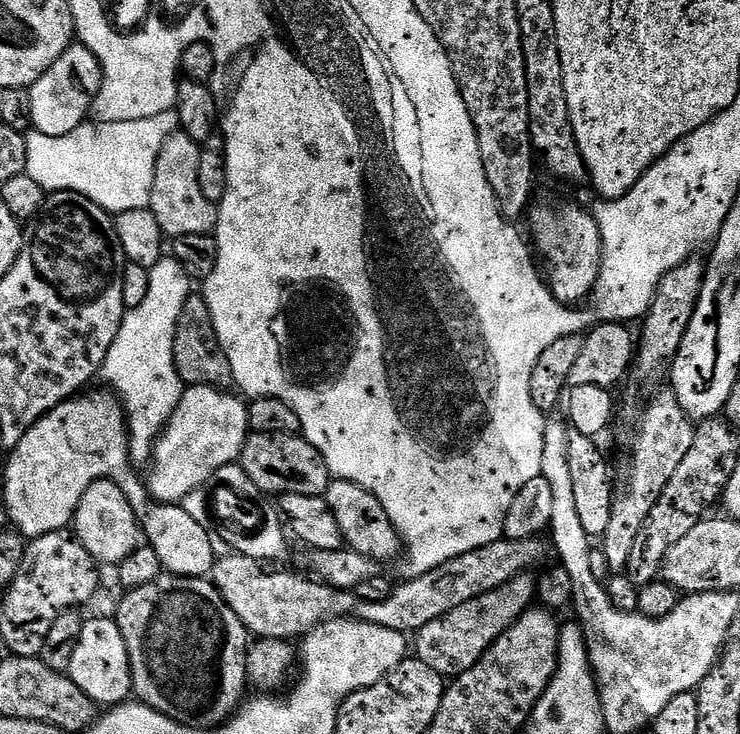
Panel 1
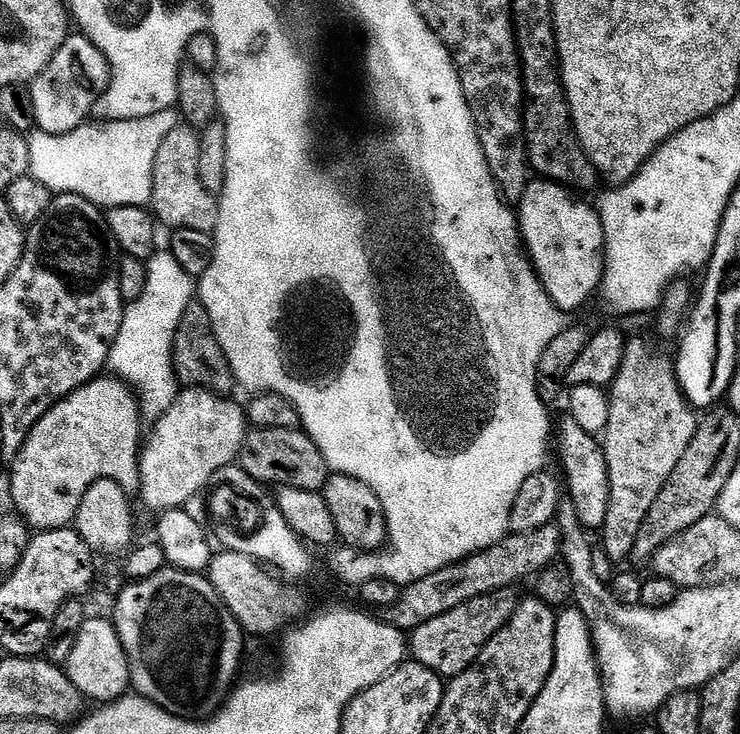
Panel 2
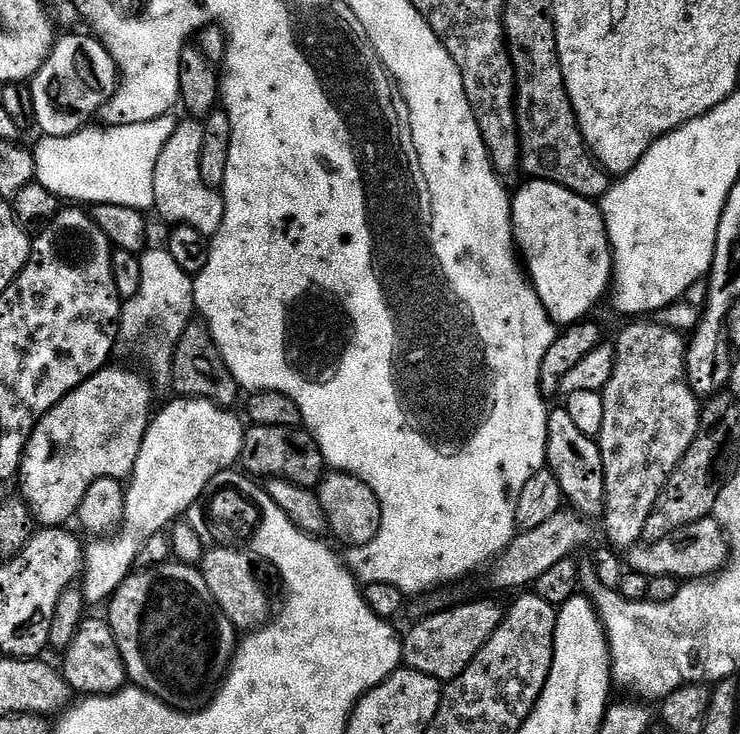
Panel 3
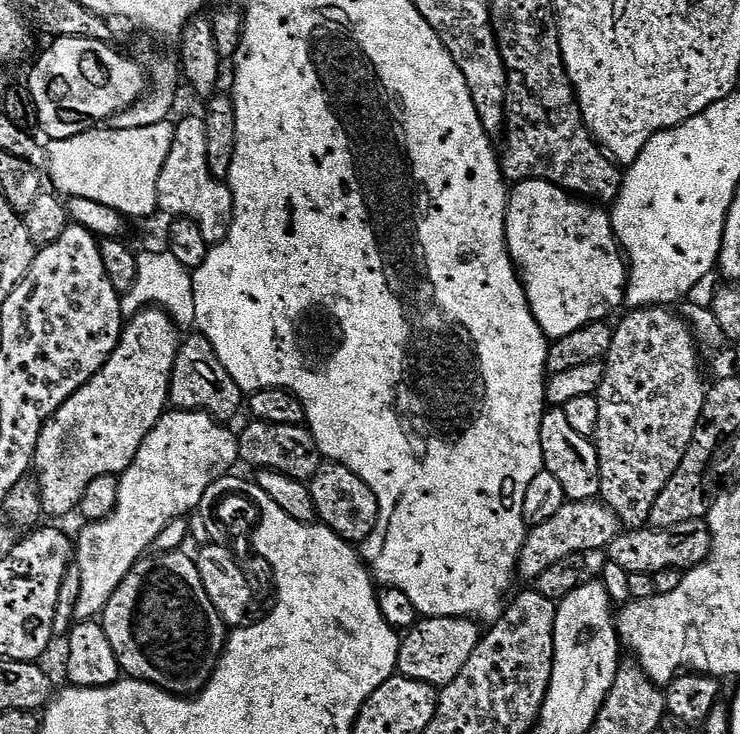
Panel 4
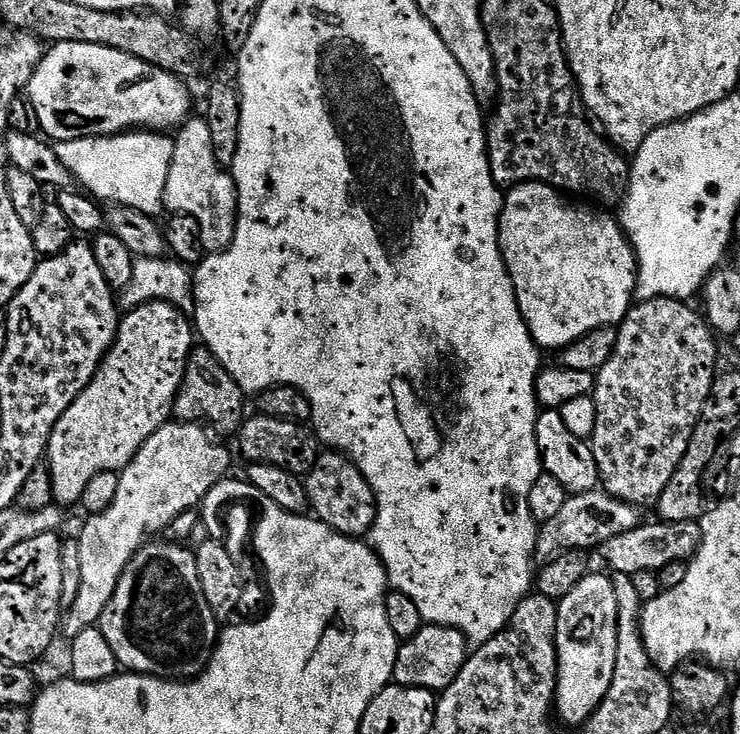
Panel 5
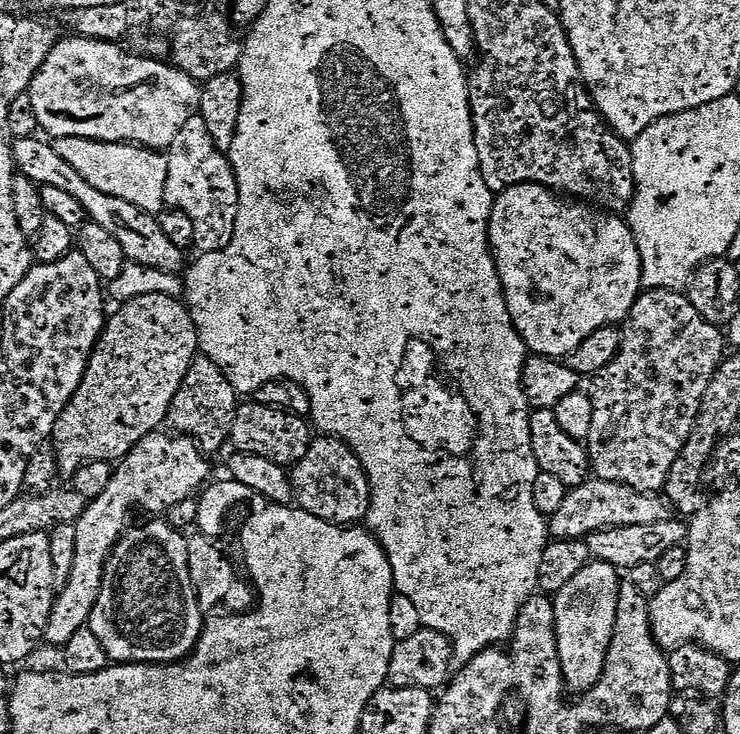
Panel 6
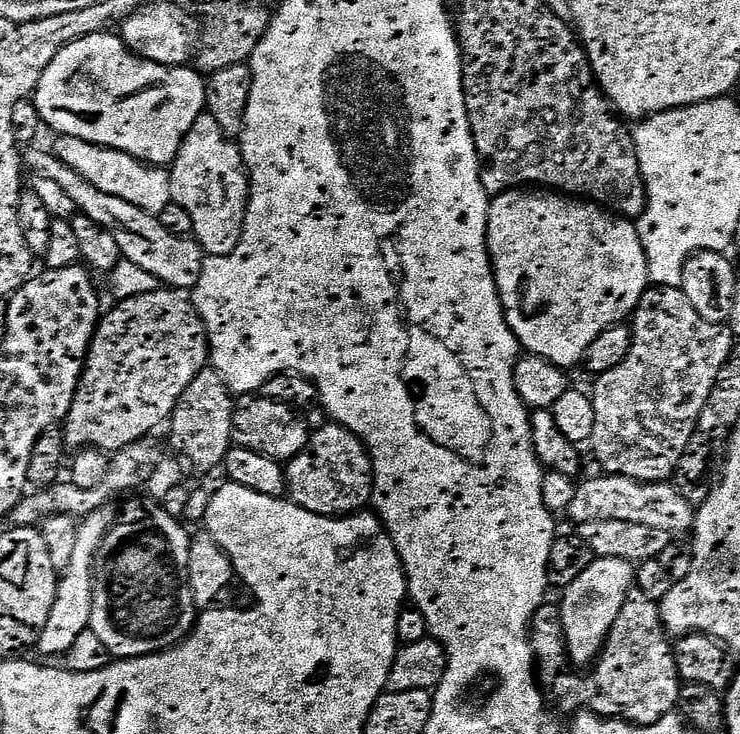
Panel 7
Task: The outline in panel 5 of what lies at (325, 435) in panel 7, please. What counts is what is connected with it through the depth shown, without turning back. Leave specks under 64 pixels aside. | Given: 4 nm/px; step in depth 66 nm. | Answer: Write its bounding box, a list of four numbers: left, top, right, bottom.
[304,450,376,538]

